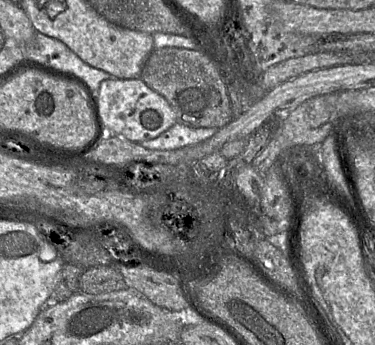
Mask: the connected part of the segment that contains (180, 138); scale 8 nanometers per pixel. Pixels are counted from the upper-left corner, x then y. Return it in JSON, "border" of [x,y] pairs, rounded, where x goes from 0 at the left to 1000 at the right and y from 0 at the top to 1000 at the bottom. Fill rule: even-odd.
{"border":[[[469,354],[416,400],[371,412],[400,435],[459,435],[517,420],[565,397],[581,371],[512,371]]]}

